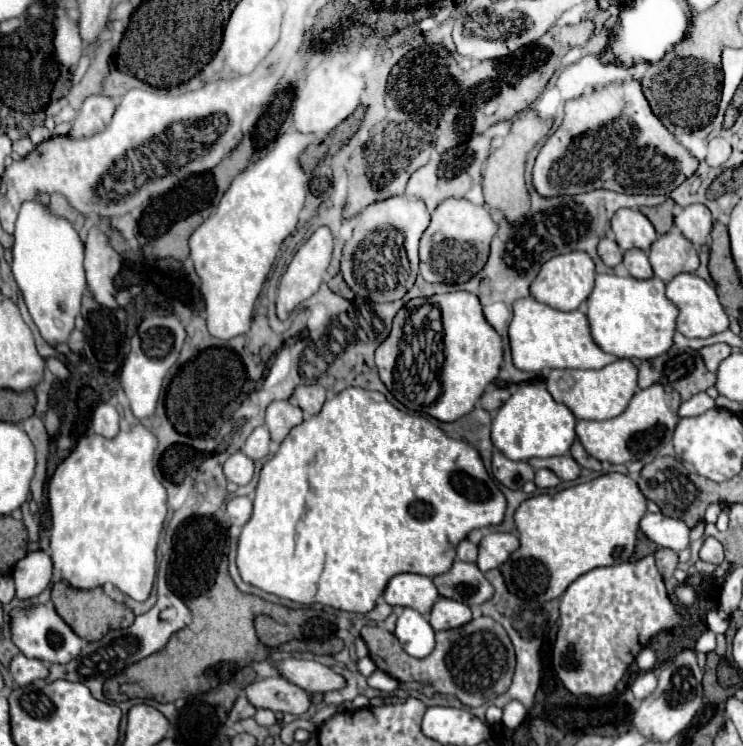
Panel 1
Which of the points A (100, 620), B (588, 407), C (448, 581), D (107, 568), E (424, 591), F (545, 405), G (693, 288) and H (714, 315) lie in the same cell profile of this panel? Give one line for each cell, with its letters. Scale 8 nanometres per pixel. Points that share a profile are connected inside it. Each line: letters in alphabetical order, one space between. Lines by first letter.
A
B
C
D
E
F
G H

